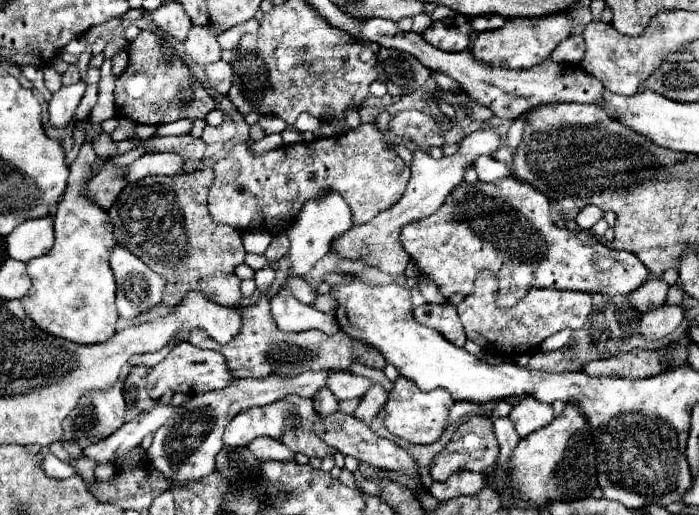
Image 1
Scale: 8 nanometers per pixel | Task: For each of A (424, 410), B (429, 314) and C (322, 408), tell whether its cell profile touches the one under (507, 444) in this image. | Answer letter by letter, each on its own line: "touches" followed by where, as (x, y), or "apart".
A: apart
B: apart
C: apart

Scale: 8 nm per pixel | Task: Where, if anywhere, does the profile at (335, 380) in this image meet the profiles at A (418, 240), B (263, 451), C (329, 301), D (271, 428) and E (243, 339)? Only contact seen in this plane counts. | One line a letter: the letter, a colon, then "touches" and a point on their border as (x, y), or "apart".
A: apart
B: apart
C: apart
D: apart
E: touches (342, 369)

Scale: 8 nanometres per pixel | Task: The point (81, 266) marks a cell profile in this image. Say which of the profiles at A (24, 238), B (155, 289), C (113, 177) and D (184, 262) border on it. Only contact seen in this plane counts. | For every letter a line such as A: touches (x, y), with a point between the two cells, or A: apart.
A: touches (52, 245)
B: touches (114, 280)
C: touches (90, 199)
D: touches (112, 227)

